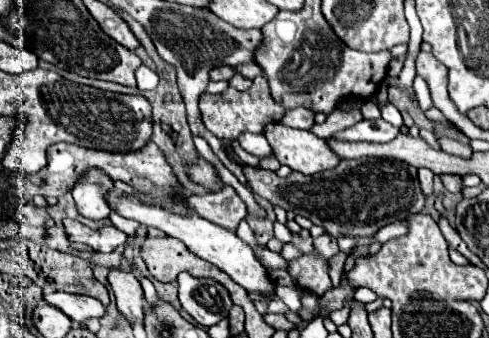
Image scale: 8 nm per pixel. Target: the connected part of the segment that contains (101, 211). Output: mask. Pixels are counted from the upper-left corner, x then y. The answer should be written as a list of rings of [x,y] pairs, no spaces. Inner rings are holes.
[[[88,169],[82,181],[74,187],[72,197],[76,203],[76,209],[82,217],[92,219],[92,221],[102,221],[108,219],[110,207],[106,205],[104,195],[114,189],[110,177],[104,173],[98,173],[96,169]]]

